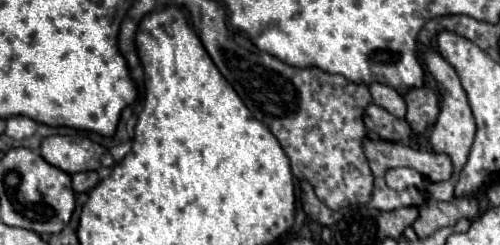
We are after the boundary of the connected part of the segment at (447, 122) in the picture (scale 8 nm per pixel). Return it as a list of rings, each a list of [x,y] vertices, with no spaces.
[[[425,52],[423,54],[423,62],[427,66],[427,70],[433,74],[435,82],[437,82],[437,90],[441,94],[441,102],[439,102],[439,116],[437,116],[437,122],[431,130],[431,136],[429,136],[429,142],[433,146],[435,152],[445,152],[449,154],[449,158],[453,160],[453,166],[455,166],[455,174],[449,182],[441,182],[441,184],[431,184],[429,188],[429,196],[435,198],[435,200],[451,200],[453,198],[453,186],[455,186],[455,180],[461,172],[461,166],[465,166],[467,158],[469,158],[469,150],[473,146],[473,138],[475,138],[475,120],[473,120],[473,114],[471,114],[471,108],[469,108],[469,102],[467,102],[467,96],[465,96],[465,90],[461,88],[461,82],[457,78],[457,72],[451,64],[447,64],[437,52]]]

